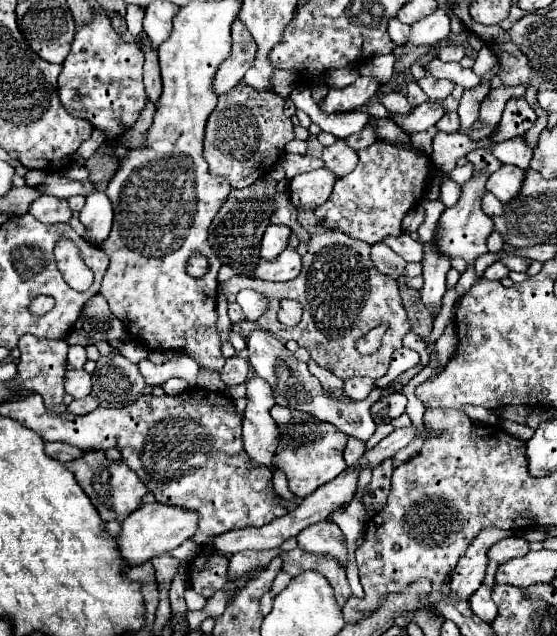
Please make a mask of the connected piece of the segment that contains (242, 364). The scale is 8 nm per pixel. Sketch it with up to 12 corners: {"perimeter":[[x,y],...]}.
{"perimeter":[[232,357],[218,375],[226,387],[246,381],[250,363]]}

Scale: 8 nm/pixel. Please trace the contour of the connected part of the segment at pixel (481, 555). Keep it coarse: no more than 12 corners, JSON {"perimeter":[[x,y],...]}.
{"perimeter":[[484,529],[458,561],[450,593],[454,601],[482,585],[488,549],[512,531]]}

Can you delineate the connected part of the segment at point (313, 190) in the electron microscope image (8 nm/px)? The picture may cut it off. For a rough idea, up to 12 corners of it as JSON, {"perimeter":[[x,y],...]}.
{"perimeter":[[324,167],[290,179],[288,199],[314,211],[328,201],[336,177]]}

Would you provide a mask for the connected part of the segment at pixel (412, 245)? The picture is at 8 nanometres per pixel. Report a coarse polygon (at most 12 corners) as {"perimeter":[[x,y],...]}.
{"perimeter":[[408,233],[384,241],[408,263],[422,263],[424,251]]}

